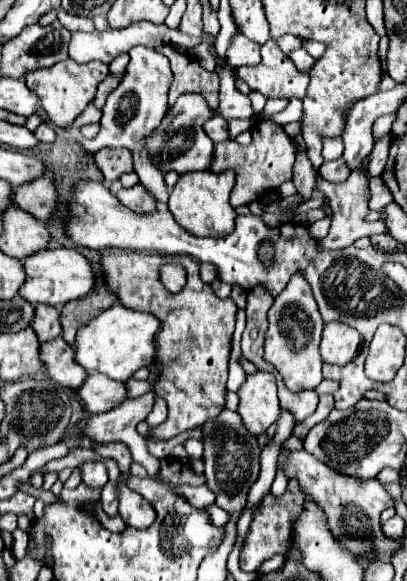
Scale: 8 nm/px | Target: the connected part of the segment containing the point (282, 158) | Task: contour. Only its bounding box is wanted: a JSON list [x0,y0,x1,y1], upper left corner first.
[211,121,297,205]

